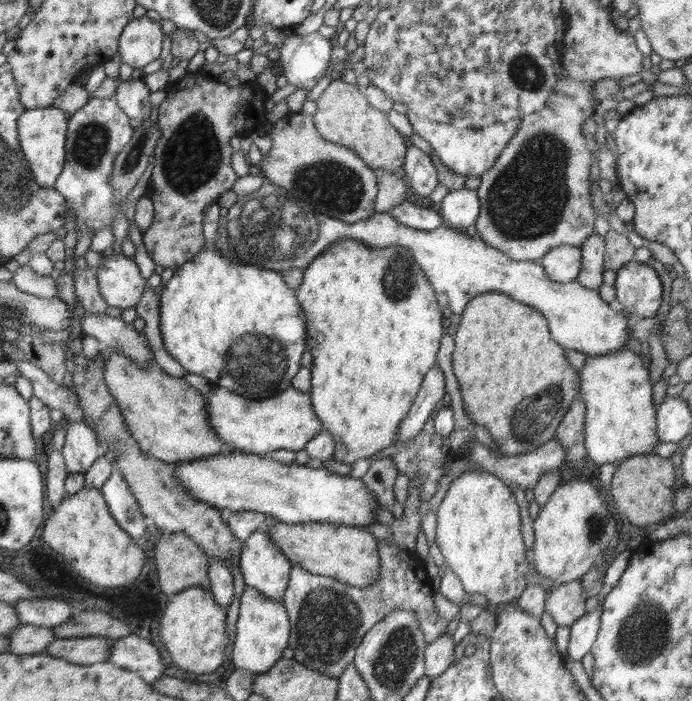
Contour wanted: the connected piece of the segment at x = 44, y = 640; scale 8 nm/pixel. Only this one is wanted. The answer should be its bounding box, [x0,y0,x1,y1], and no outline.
[9,625,54,654]

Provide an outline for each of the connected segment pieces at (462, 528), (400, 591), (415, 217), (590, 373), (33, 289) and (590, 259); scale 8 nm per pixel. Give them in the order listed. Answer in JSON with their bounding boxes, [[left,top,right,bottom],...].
[[435,471,558,608],[282,540,449,678],[389,200,445,231],[579,347,659,466],[11,264,59,299],[576,233,605,290]]

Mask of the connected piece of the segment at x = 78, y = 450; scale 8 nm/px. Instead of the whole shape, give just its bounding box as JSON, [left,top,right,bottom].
[61,422,103,475]

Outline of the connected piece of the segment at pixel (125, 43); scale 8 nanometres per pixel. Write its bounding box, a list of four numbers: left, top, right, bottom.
[119,15,164,74]

